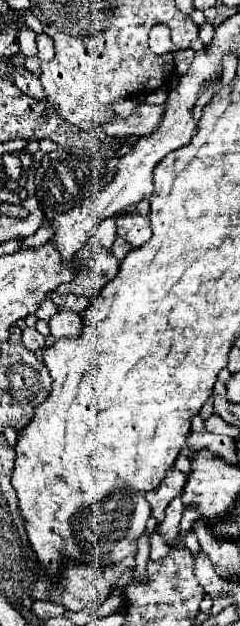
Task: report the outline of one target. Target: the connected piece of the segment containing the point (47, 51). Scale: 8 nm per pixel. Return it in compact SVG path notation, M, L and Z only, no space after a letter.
M47 34L37 36L37 48L39 48L39 60L49 62L53 58L53 40L49 40Z

